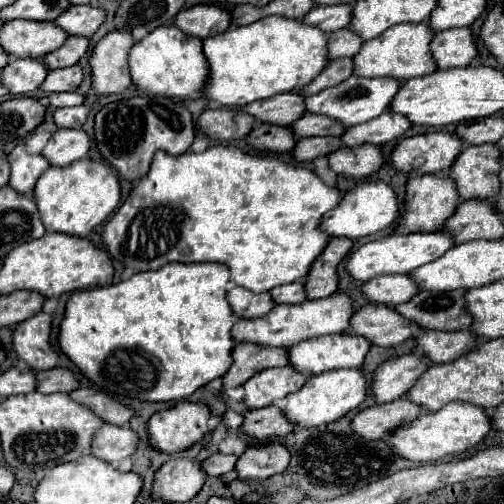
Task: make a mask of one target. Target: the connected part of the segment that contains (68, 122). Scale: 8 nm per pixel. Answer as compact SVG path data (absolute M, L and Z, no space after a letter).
M73 106L73 108L59 108L53 112L53 120L57 128L81 128L89 114L87 106Z

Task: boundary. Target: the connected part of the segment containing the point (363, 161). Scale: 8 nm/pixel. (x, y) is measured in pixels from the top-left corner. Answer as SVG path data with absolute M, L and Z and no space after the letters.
M367 144L359 148L339 148L329 156L329 168L345 178L363 180L377 172L383 164L381 148Z

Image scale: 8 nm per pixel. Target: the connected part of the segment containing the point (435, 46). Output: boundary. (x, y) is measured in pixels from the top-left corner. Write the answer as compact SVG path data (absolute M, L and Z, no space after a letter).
M451 28L437 32L431 40L431 56L439 70L469 66L477 48L469 28Z

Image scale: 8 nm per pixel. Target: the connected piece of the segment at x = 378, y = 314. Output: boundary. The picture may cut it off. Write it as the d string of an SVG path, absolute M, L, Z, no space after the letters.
M367 304L351 316L349 324L351 328L345 334L363 336L375 346L397 346L415 334L413 322L397 316L389 306Z

